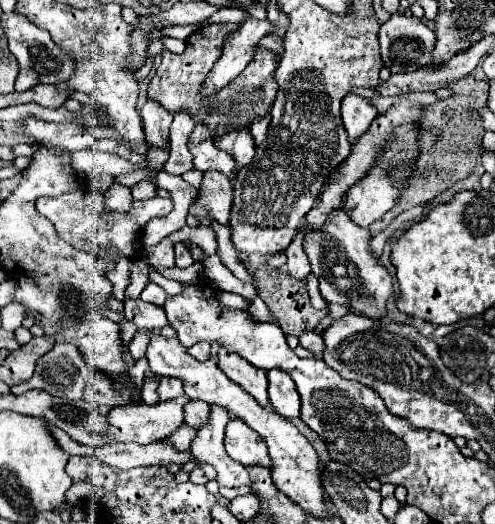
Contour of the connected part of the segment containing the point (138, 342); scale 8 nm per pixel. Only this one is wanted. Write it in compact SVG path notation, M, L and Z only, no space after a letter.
M138 331L138 333L134 335L134 339L132 339L130 345L128 345L128 351L132 353L134 359L144 357L144 351L146 351L146 347L148 347L148 341L150 341L150 335L148 335L146 331Z

